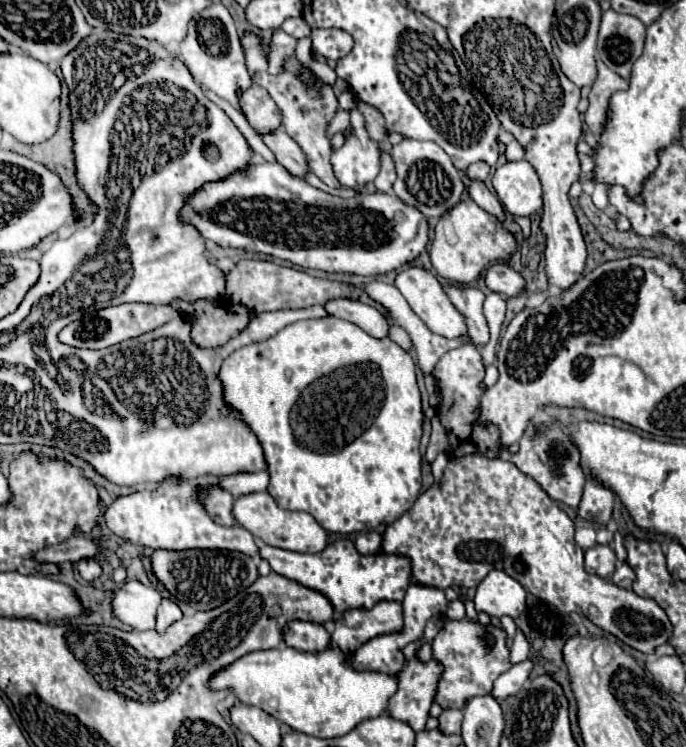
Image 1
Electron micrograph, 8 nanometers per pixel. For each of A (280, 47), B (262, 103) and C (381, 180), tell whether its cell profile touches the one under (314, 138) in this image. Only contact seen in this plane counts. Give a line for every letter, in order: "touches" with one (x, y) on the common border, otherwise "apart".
A: touches (268, 62)
B: touches (273, 101)
C: apart

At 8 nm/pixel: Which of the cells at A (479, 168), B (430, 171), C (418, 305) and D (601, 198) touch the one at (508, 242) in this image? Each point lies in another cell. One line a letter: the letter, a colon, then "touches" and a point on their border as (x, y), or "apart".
A: apart
B: touches (452, 207)
C: touches (437, 276)
D: apart

